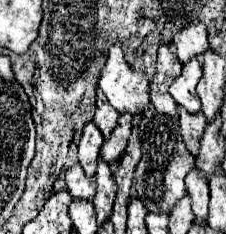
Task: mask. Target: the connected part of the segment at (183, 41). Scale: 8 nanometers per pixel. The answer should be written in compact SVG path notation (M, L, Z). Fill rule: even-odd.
M192 23L184 27L176 37L174 37L176 53L180 63L186 63L188 59L202 55L210 45L208 45L208 33L204 23Z

